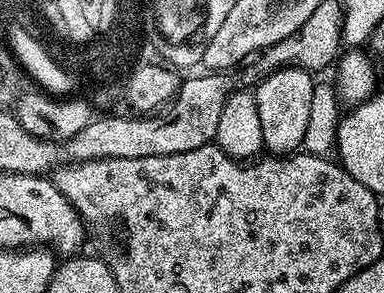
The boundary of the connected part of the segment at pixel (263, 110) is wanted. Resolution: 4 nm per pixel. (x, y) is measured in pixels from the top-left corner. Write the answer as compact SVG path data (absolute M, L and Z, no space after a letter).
M283 66L281 70L274 70L267 74L253 87L252 93L256 100L256 112L260 112L260 132L262 145L271 155L285 156L295 153L298 146L306 138L310 130L310 113L314 110L314 82L311 71L302 70L299 66Z

